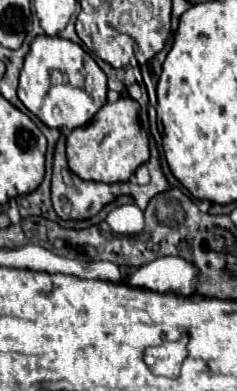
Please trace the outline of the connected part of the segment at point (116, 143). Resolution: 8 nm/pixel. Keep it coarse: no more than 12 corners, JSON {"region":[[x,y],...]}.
{"region":[[132,97],[68,135],[68,167],[102,183],[148,161]]}

